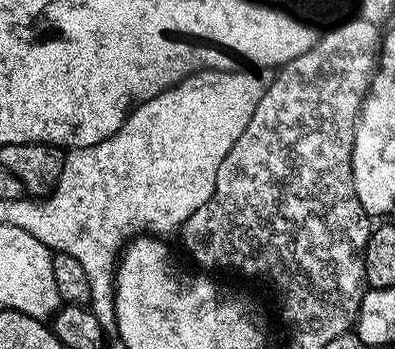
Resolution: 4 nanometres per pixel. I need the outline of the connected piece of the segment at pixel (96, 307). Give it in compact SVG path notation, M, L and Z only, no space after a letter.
M249 69L199 71L195 75L188 75L183 82L176 83L174 87L169 87L163 93L159 93L159 97L140 104L125 120L125 124L107 141L99 141L99 145L90 147L79 147L66 154L63 173L51 194L42 202L46 203L41 207L41 216L38 217L37 227L34 226L32 232L35 237L39 237L39 241L43 241L43 245L49 247L50 251L54 253L66 251L71 257L75 257L75 261L79 261L79 265L83 265L83 270L87 272L87 281L91 281L91 309L97 319L105 319L105 323L109 323L109 278L115 275L117 260L125 244L142 233L165 233L161 231L169 231L172 227L173 230L180 228L181 224L187 221L187 217L195 213L195 209L202 207L216 193L219 167L223 165L227 153L231 153L231 149L247 129L259 101L265 95L266 80L261 80L257 75L260 74Z

